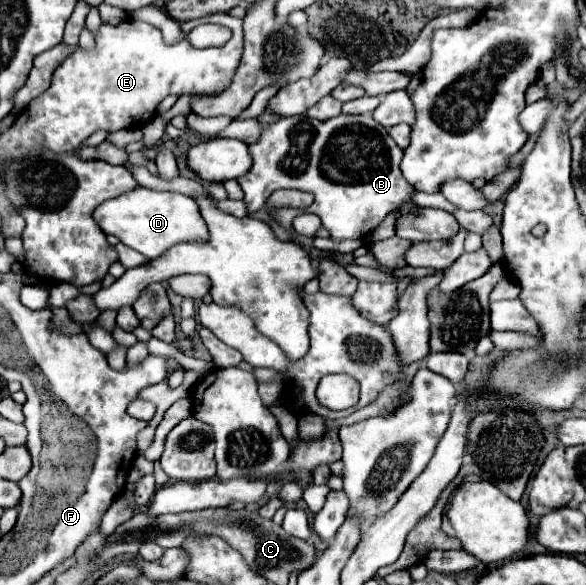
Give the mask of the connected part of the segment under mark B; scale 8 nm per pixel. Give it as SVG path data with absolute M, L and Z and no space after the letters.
M370 113L364 115L344 115L318 121L306 115L282 117L276 123L264 125L260 141L248 147L252 157L252 167L248 173L238 177L244 191L244 203L250 213L260 211L270 193L276 189L300 189L314 195L314 203L306 209L322 219L322 225L336 240L358 239L372 232L383 219L397 210L402 203L412 203L414 187L406 183L400 173L402 149L392 141L388 131L372 119Z

